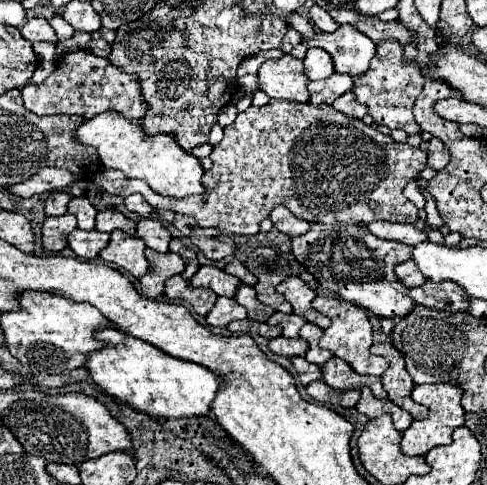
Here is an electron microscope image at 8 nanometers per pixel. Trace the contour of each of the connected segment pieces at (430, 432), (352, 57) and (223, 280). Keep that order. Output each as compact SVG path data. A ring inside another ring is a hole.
M439 383L439 385L415 385L411 399L415 403L421 403L429 407L429 417L423 421L413 421L409 429L403 431L401 439L401 453L405 455L425 455L437 445L449 445L451 443L451 433L465 423L465 411L461 407L461 397L463 389L451 383Z
M339 25L337 31L333 31L333 33L319 33L307 45L323 47L333 57L335 71L337 73L349 73L351 77L365 73L369 67L369 61L375 57L375 43L367 35L363 35L359 29L355 29L353 25Z
M203 265L191 277L189 285L191 287L209 287L221 297L235 297L235 291L241 285L241 281L231 277L231 275L227 275L225 271L221 271L217 267L213 267L213 265Z

